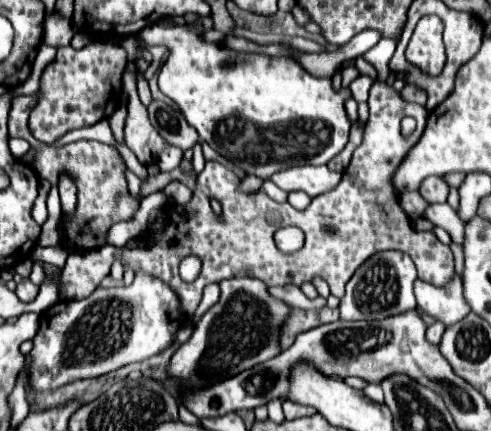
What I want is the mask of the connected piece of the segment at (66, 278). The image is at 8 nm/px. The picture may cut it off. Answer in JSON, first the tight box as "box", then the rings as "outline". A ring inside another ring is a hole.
{"box":[62,246,116,300],"outline":[[[104,246],[88,252],[68,256],[62,268],[62,300],[80,300],[92,294],[100,282],[110,274],[110,266],[116,258],[116,248]]]}

